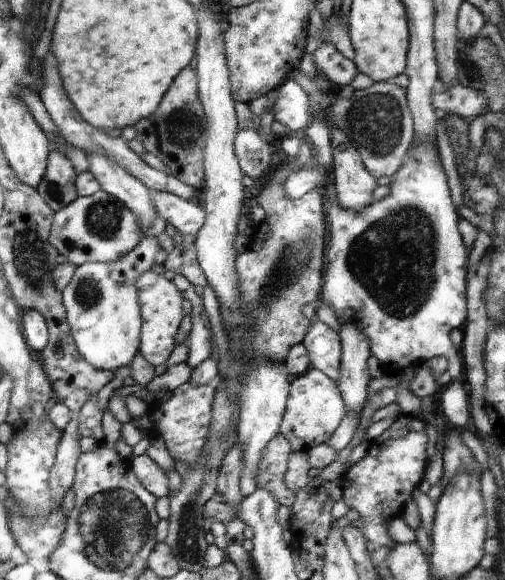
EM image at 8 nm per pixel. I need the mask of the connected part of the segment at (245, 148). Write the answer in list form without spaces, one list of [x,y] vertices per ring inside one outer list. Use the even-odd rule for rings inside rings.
[[[241,129],[234,140],[234,151],[244,175],[259,179],[271,167],[271,157],[275,150],[272,143],[261,139],[254,129]]]

